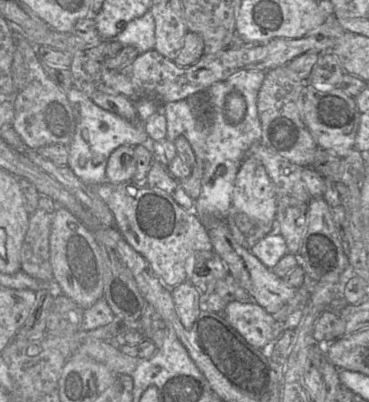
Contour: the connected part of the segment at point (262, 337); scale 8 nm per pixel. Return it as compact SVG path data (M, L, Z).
M230 302L224 310L225 319L241 334L246 342L257 349L271 346L284 330L259 304Z

